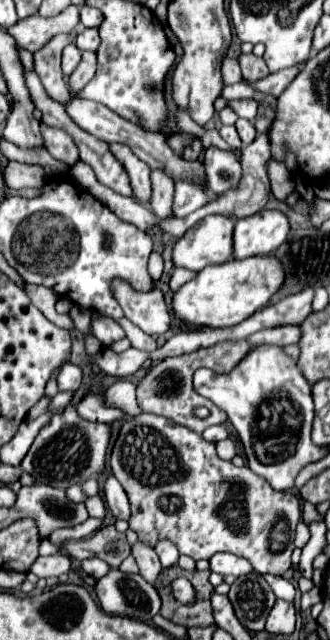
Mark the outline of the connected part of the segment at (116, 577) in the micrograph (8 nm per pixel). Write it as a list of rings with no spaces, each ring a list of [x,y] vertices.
[[[110,570],[96,582],[94,590],[100,608],[108,614],[130,616],[140,622],[152,624],[152,618],[160,612],[158,592],[138,574]]]

